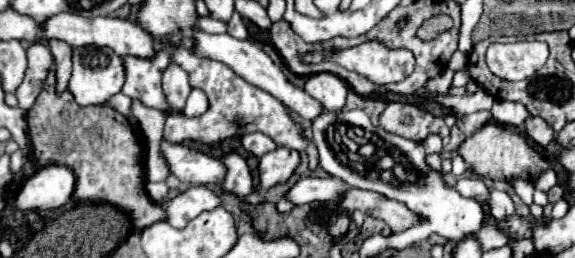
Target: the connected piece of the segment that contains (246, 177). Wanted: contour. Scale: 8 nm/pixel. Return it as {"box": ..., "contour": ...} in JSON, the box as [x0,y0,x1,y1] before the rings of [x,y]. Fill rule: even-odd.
{"box":[221,153,255,197],"contour":[[[229,153],[221,157],[221,161],[227,165],[227,177],[223,181],[223,187],[227,191],[233,191],[239,197],[247,197],[249,193],[255,191],[245,159],[241,159],[237,153]]]}

